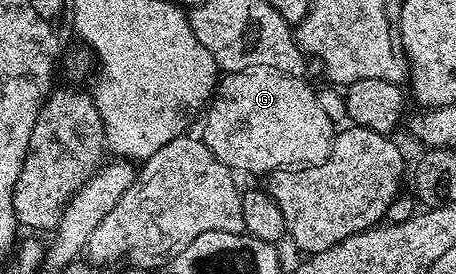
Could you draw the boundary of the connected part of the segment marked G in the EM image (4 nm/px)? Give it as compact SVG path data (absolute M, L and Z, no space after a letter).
M271 67L224 74L204 110L205 144L216 159L238 174L268 175L280 169L322 165L333 150L335 122L327 119L319 107L317 89L307 82Z

